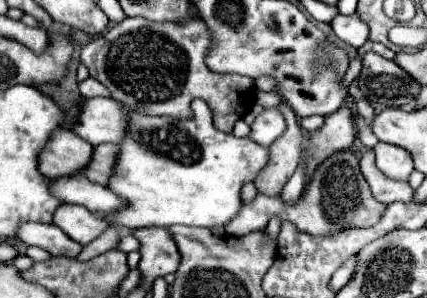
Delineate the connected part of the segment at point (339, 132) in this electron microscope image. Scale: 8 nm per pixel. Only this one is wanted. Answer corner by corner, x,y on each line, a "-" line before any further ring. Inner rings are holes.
342,106
338,112
326,116
324,126
316,132
310,134
308,144
310,144
310,160
306,166
306,178
312,176
314,168
326,160
330,154
348,150
356,138
356,126
354,126
354,116
352,110

